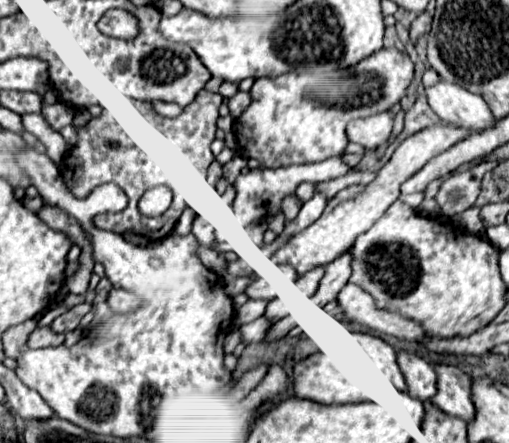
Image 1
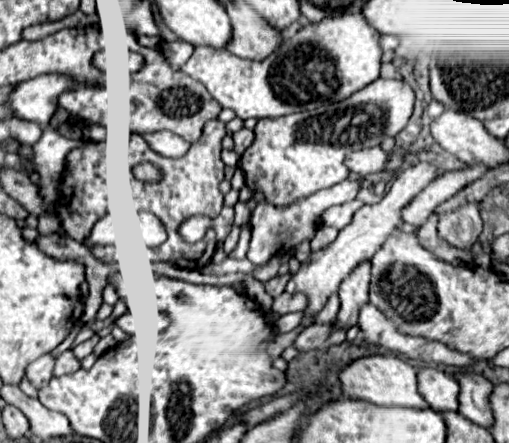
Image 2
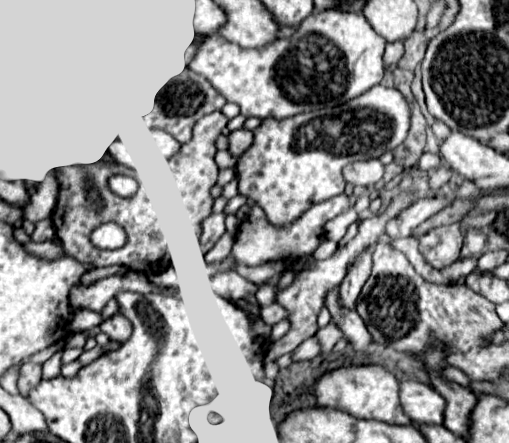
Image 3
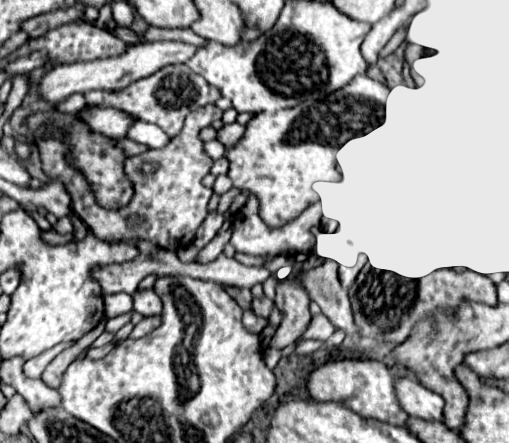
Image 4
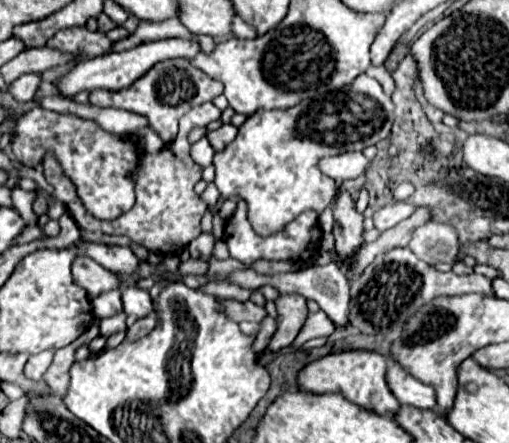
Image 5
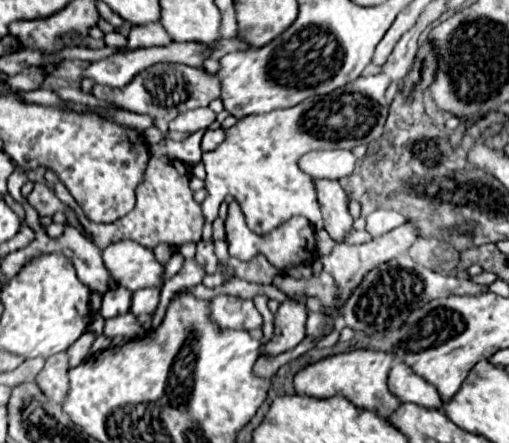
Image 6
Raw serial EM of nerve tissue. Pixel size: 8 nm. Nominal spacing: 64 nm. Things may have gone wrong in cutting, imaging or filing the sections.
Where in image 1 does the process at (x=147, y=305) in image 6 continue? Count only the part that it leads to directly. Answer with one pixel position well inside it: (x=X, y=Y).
(x=123, y=302)

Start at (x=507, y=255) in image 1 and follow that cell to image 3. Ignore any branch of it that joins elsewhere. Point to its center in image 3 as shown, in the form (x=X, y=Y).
(x=507, y=312)

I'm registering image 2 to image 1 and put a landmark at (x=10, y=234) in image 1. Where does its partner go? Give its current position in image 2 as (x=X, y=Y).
(x=17, y=268)

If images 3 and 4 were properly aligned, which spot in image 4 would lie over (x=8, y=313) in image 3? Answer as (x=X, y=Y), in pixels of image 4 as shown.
(x=46, y=303)

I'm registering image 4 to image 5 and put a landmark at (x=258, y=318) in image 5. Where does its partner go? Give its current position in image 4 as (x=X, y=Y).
(x=258, y=315)

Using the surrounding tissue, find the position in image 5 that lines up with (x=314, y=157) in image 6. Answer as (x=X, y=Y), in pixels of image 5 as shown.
(x=322, y=159)

